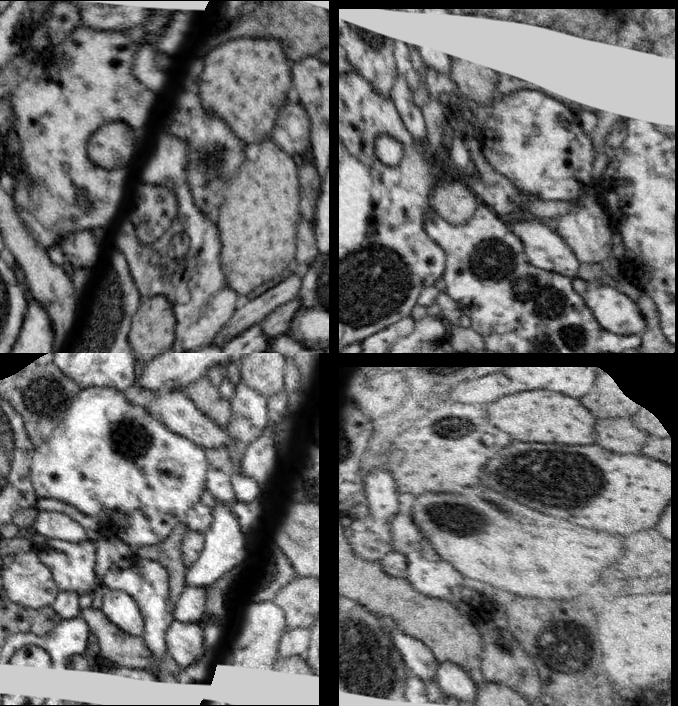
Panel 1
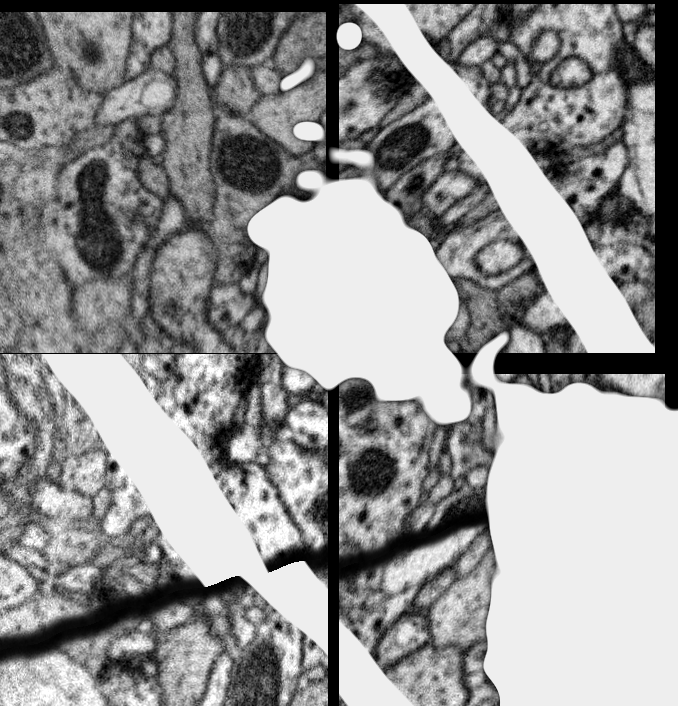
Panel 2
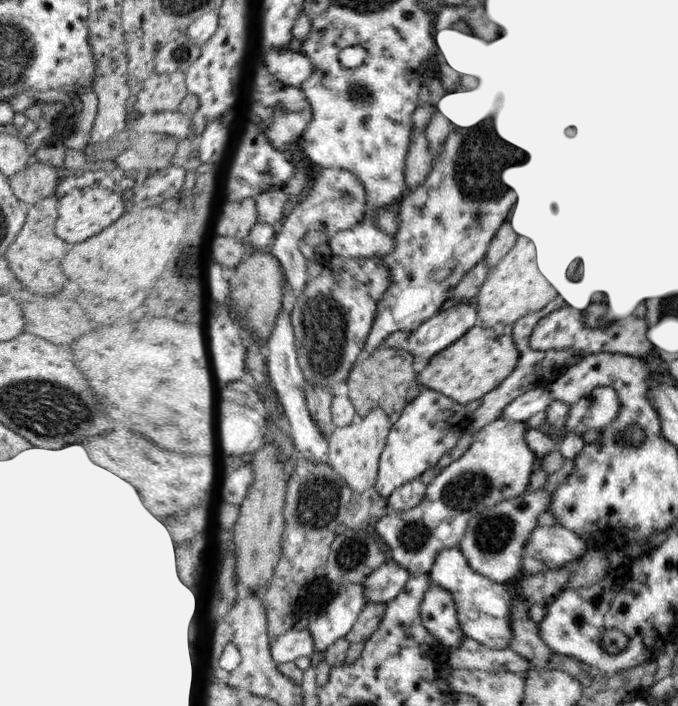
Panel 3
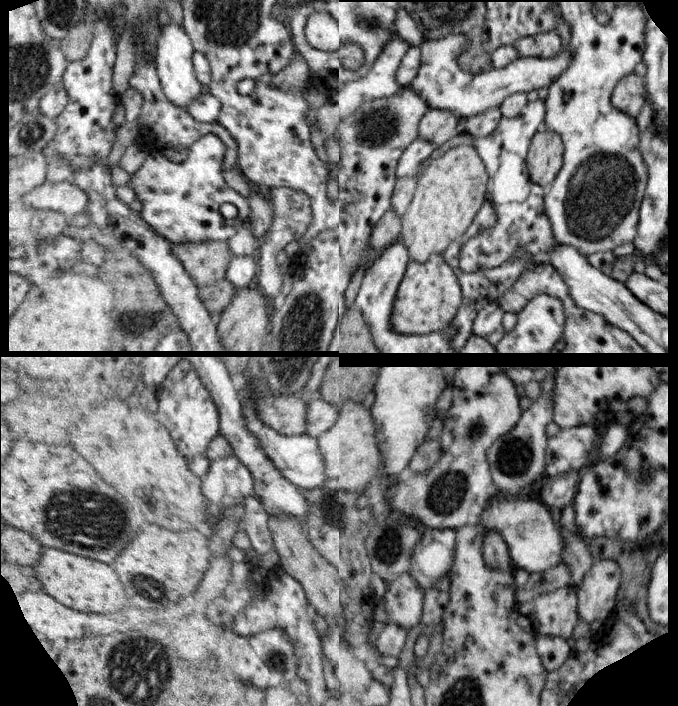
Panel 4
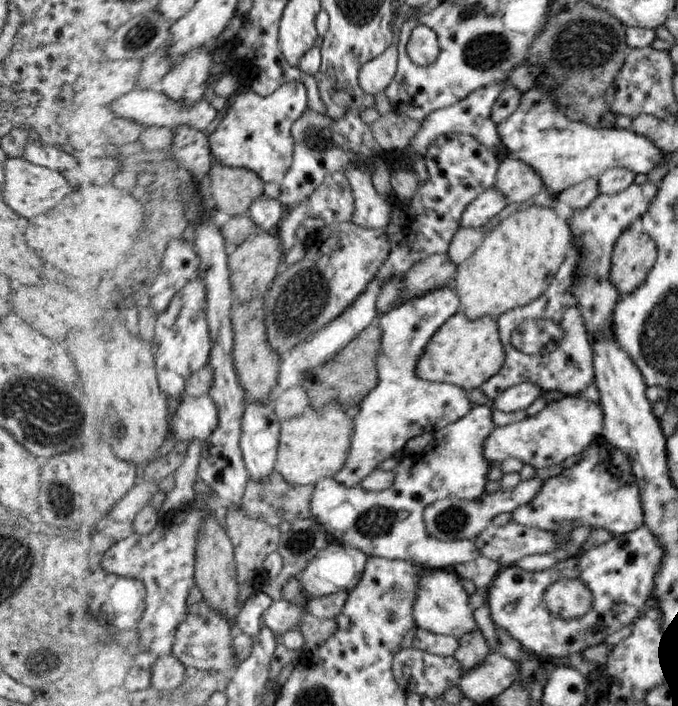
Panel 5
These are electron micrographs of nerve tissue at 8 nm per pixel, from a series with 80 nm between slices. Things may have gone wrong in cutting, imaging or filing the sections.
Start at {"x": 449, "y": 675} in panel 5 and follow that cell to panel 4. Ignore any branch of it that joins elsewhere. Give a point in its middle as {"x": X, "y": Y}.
{"x": 559, "y": 613}

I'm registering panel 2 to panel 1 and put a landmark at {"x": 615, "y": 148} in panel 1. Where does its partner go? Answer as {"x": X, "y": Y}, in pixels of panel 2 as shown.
{"x": 145, "y": 524}

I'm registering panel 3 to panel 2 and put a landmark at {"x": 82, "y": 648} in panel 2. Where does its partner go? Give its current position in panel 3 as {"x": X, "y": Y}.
{"x": 191, "y": 305}

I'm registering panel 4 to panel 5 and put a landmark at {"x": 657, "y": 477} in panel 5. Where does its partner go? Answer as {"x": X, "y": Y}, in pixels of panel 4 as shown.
{"x": 642, "y": 321}

